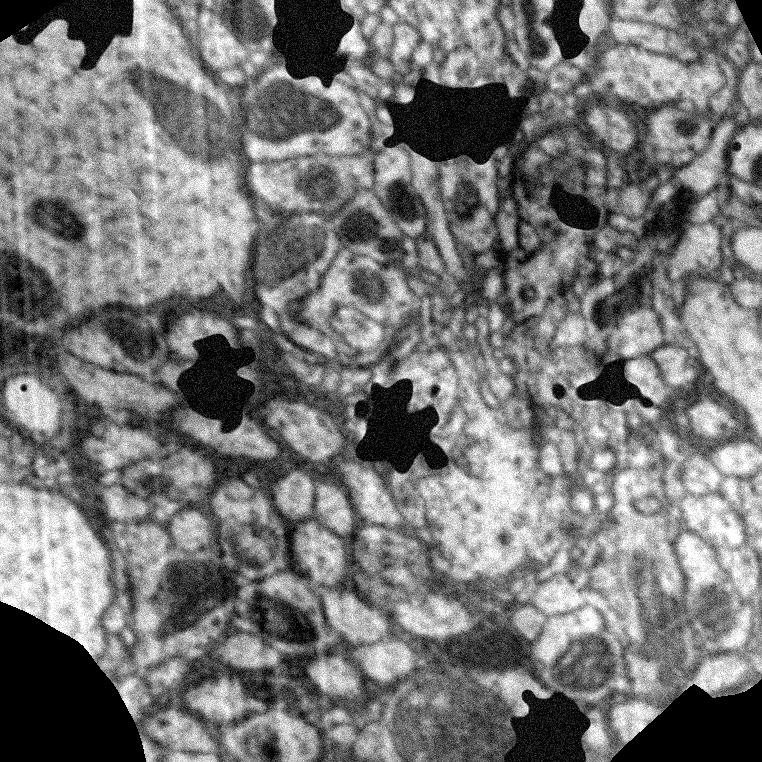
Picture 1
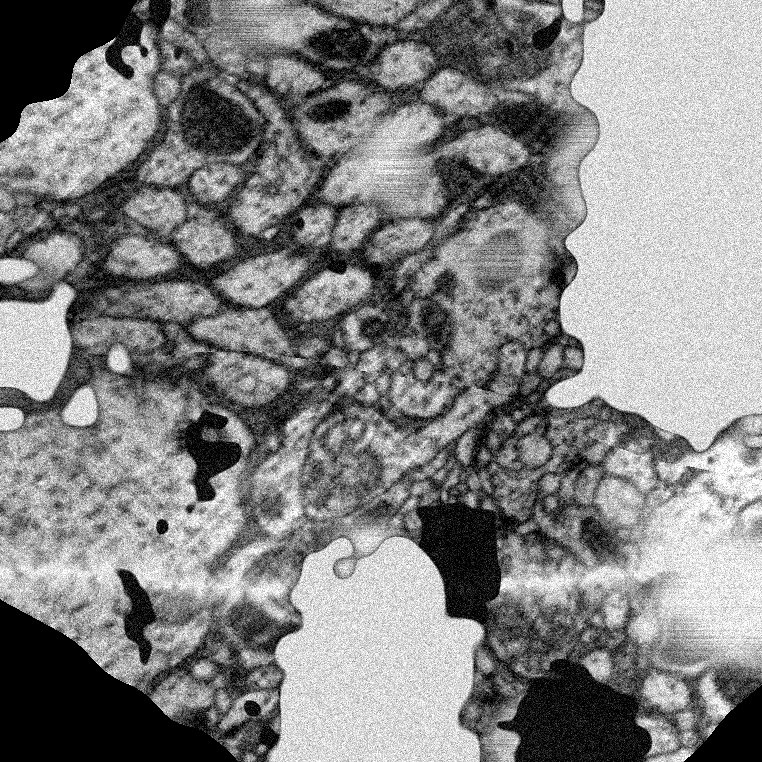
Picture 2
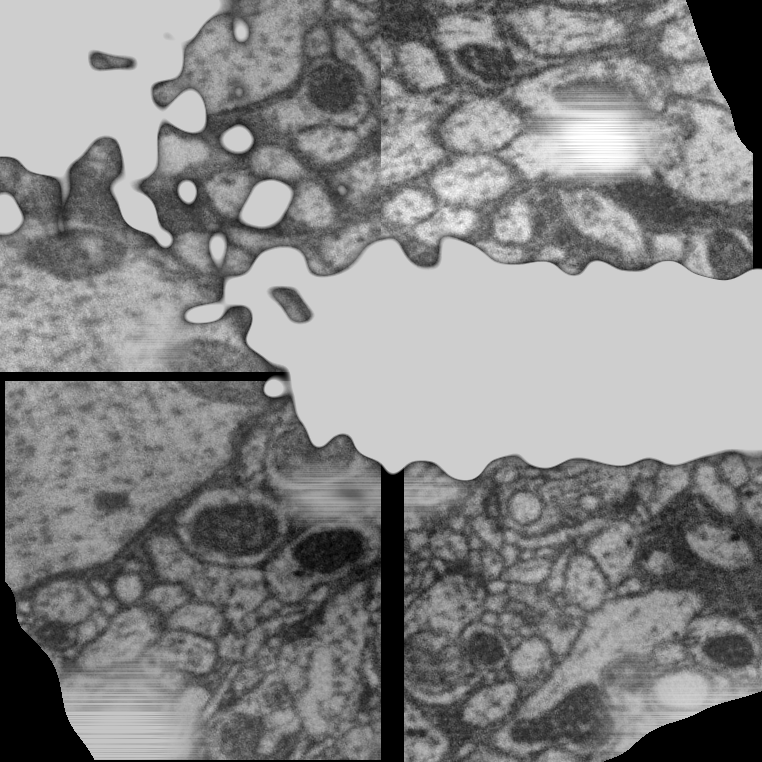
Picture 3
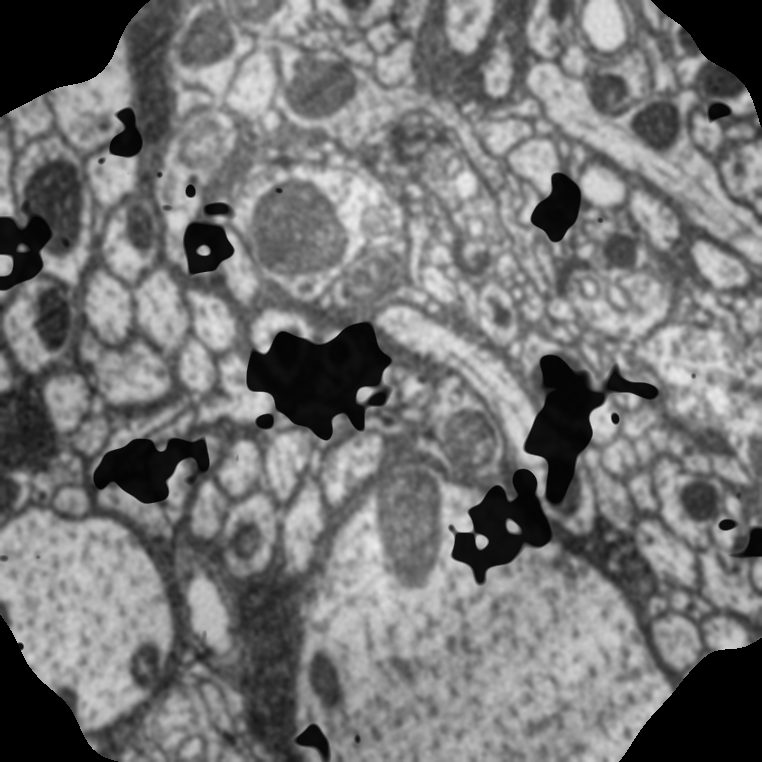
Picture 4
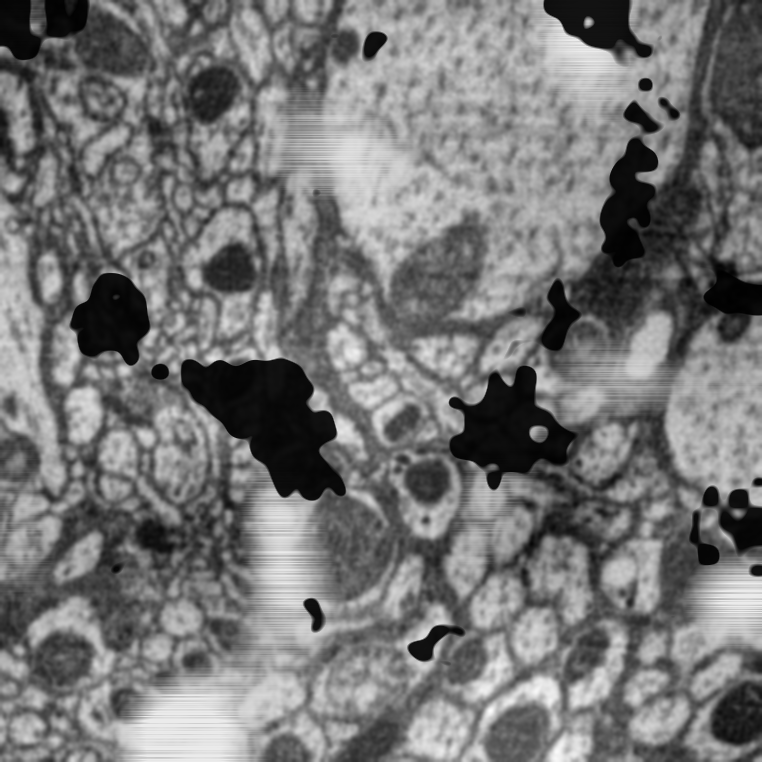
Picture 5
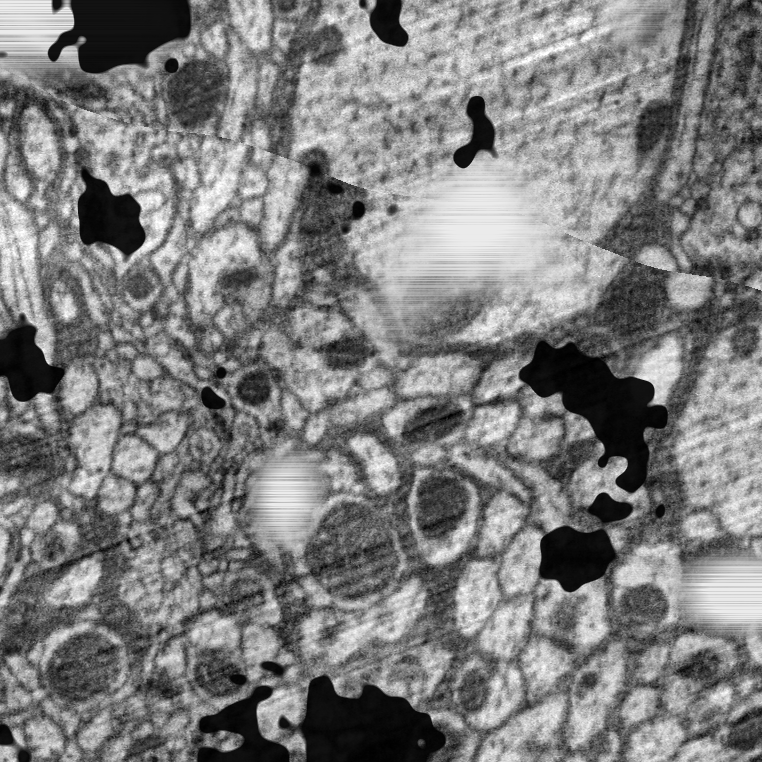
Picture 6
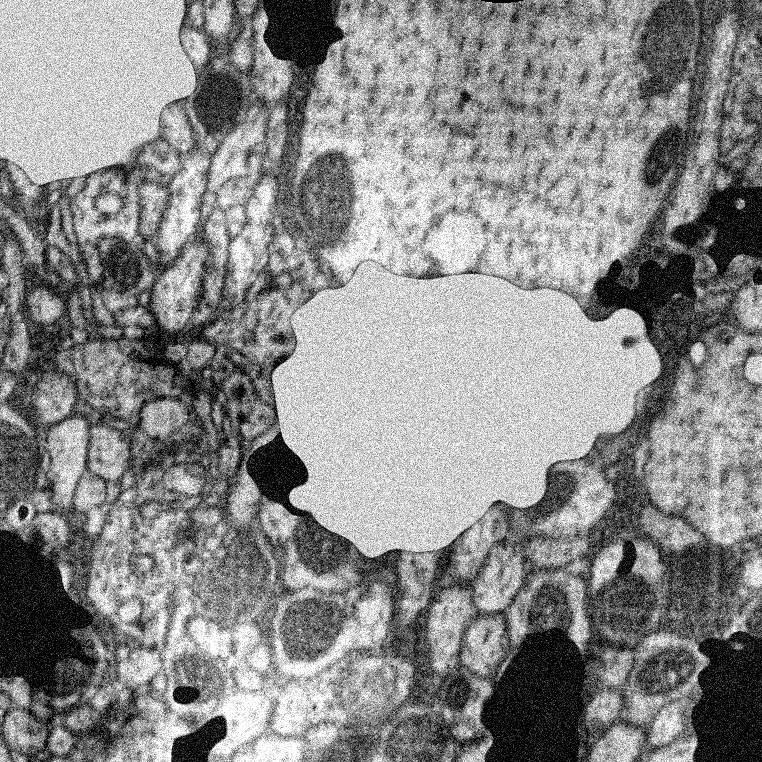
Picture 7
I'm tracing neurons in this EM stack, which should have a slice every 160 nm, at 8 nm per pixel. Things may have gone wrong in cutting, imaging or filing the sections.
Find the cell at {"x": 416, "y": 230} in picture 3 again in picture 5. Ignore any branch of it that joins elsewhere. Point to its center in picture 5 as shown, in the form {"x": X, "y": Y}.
{"x": 465, "y": 566}

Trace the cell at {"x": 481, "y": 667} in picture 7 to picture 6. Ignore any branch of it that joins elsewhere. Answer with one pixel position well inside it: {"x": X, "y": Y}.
{"x": 506, "y": 635}

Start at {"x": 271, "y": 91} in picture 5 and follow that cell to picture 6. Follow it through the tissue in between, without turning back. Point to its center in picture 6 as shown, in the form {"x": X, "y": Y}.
{"x": 288, "y": 176}

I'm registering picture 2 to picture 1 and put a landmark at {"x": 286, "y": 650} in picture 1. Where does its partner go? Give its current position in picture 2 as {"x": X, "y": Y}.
{"x": 325, "y": 88}

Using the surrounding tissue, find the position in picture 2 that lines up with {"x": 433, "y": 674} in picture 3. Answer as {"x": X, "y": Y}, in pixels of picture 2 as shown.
{"x": 535, "y": 645}

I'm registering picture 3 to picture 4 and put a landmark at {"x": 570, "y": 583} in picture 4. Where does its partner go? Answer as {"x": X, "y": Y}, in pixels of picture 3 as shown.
{"x": 146, "y": 516}

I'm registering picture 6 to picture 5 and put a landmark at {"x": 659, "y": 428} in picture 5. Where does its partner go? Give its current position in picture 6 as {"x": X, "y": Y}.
{"x": 677, "y": 434}

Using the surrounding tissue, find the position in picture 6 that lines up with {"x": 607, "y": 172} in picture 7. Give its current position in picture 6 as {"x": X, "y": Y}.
{"x": 589, "y": 166}

